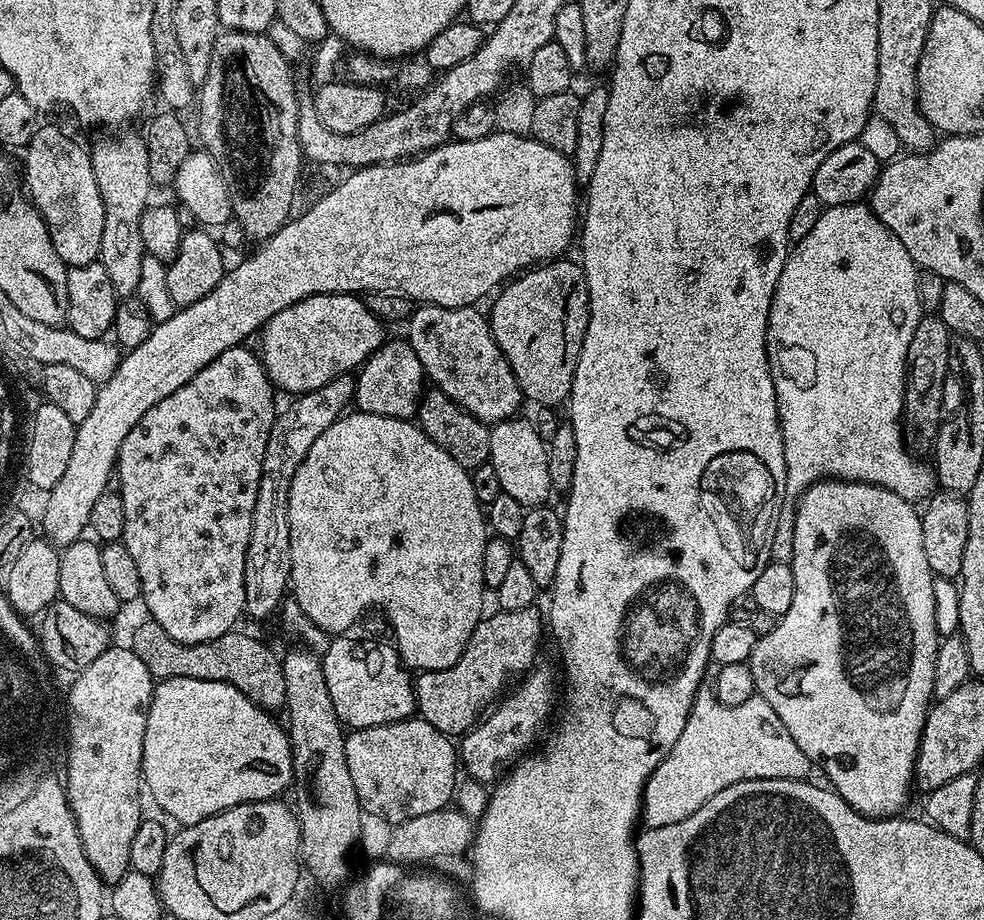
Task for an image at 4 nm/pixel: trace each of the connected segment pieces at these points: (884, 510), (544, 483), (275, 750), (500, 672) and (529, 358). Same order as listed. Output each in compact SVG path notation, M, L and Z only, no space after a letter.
M819 480L817 484L811 484L803 494L798 497L800 504L794 509L794 538L792 539L792 573L794 574L794 602L790 602L790 610L786 610L784 616L779 617L774 630L770 634L759 637L756 645L753 646L750 663L752 665L752 673L754 674L754 682L756 683L756 692L759 699L767 702L774 710L774 714L778 714L778 718L782 718L782 726L786 726L786 730L790 730L790 738L794 738L794 742L798 742L798 750L802 750L802 754L806 754L809 760L820 764L824 767L824 772L828 775L827 783L831 785L834 791L846 801L855 812L861 812L863 816L873 818L896 818L901 815L900 812L908 804L908 795L914 792L914 777L916 774L916 755L920 749L920 735L924 729L924 723L928 717L928 709L930 701L933 699L932 691L934 690L934 662L936 661L936 649L938 647L938 635L935 628L935 622L932 615L932 579L933 574L930 570L930 562L926 562L926 550L922 550L922 522L920 521L921 513L915 512L913 501L906 498L898 498L898 494L894 494L890 490L886 490L882 486L874 486L873 484L857 484L855 480Z
M523 418L503 420L500 424L491 425L488 459L498 474L498 482L502 482L502 492L510 494L510 498L524 505L525 509L547 505L548 495L553 495L547 454L547 443L538 438L534 426L530 426L530 422Z
M170 678L159 681L152 689L152 700L148 703L148 717L146 718L146 734L144 735L144 767L142 769L142 784L152 795L152 800L172 820L177 820L177 825L187 826L197 824L206 818L210 818L219 812L230 810L239 804L245 804L251 800L274 800L283 797L284 791L289 791L293 783L292 775L292 742L288 739L285 725L275 720L271 711L258 707L242 690L230 686L226 682L214 682L213 680L199 680L198 678Z
M533 606L513 612L496 610L493 616L485 615L474 634L470 634L470 642L466 642L466 650L462 650L462 658L458 658L454 666L446 666L446 670L420 672L414 680L419 719L449 738L463 737L465 732L475 728L497 697L509 687L508 679L527 673L537 663L540 635L546 632L541 609L540 612L538 609Z
M568 259L550 260L517 275L511 282L505 283L491 301L492 333L506 362L510 362L510 370L514 370L523 399L553 406L560 406L572 395L574 374L588 325L588 287L584 266Z

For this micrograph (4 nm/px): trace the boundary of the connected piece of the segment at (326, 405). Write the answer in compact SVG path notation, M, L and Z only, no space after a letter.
M351 375L335 376L326 386L297 395L288 409L277 415L270 430L266 454L262 458L262 478L258 502L254 502L254 522L246 550L244 567L244 611L256 620L275 617L290 588L290 482L306 458L314 438L349 411L356 395L356 382Z

